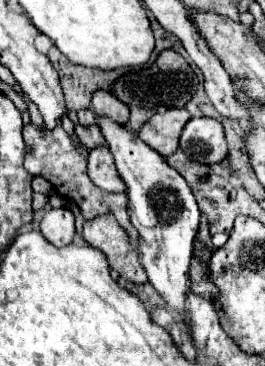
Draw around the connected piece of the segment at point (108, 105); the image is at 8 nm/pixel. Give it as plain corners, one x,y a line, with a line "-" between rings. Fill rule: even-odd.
98,90
92,96
92,112
94,112
96,118
116,120
120,126
124,126
128,116
130,116
128,106
122,104
118,98
114,98
110,92
104,92
104,90

